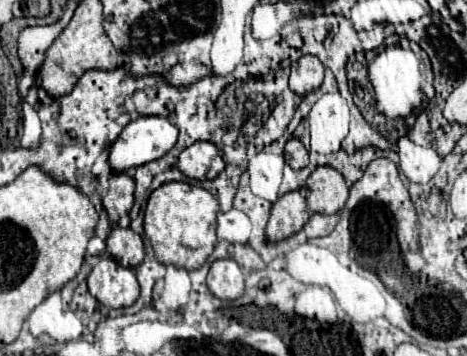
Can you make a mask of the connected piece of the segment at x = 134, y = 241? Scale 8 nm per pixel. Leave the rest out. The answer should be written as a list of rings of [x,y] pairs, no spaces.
[[[121,226],[111,228],[107,236],[107,252],[127,268],[135,268],[145,256],[141,236],[131,228],[121,228]]]

